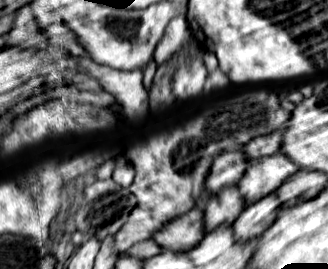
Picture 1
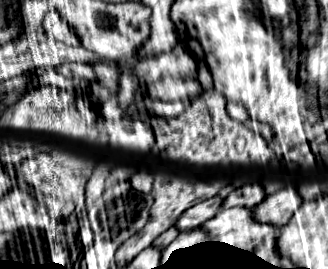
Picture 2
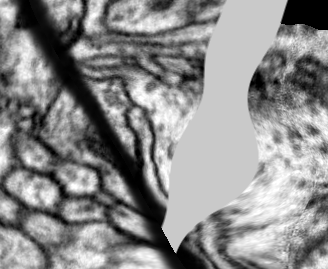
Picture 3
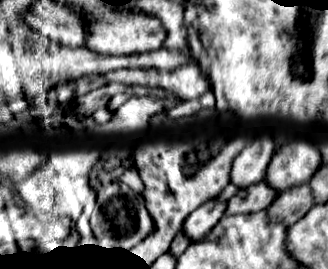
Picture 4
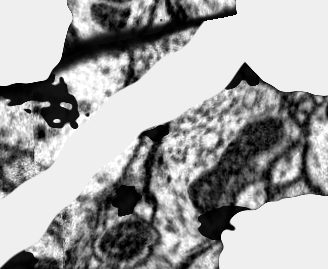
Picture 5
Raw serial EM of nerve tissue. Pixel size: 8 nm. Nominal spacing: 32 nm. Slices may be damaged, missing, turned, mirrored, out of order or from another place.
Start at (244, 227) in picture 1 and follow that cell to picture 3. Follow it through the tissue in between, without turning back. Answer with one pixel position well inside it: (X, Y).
(49, 232)

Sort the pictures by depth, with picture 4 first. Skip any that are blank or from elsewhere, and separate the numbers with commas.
4, 3, 2, 5, 1

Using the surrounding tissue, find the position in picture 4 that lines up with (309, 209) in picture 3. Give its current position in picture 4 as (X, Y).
(48, 165)

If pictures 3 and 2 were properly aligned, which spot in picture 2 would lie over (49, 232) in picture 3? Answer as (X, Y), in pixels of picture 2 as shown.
(279, 208)

